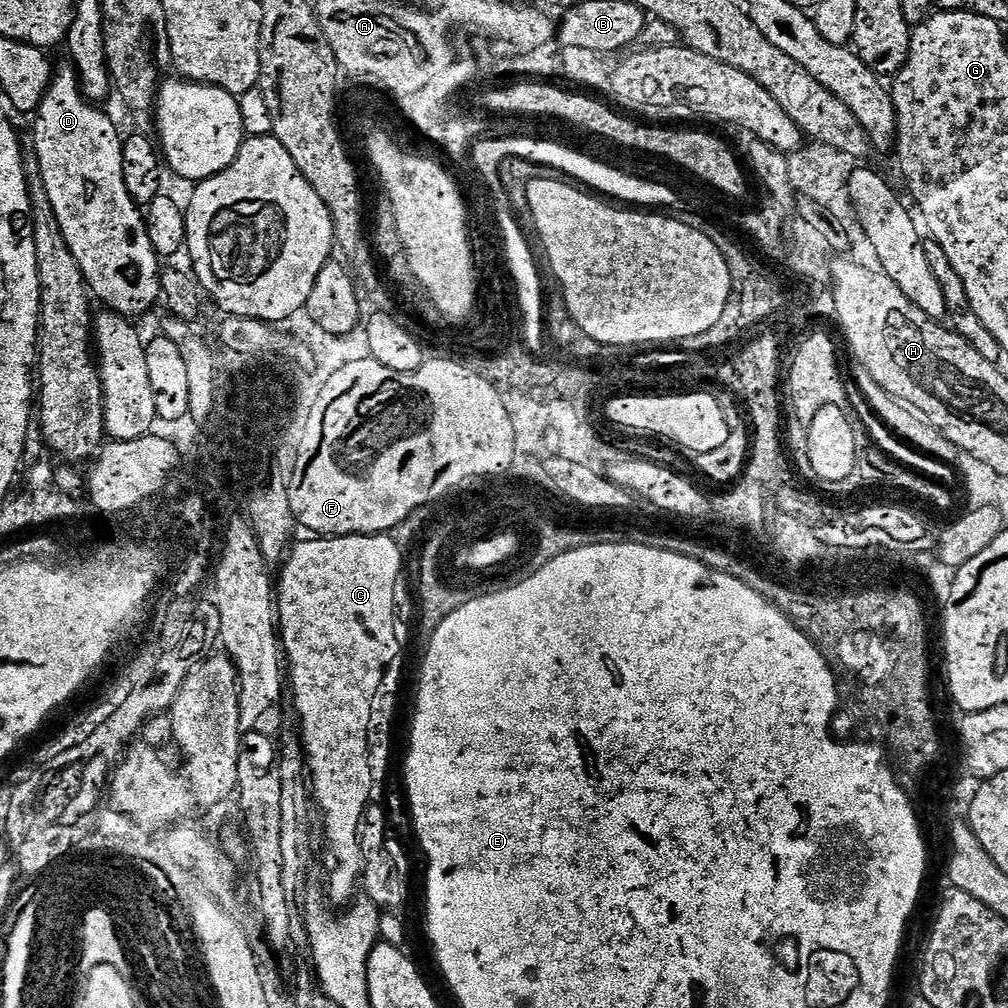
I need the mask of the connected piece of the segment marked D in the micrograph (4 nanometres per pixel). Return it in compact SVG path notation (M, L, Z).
M71 63L55 69L52 84L44 96L36 119L36 152L34 158L40 164L42 182L50 204L57 216L61 234L68 243L78 263L84 270L91 289L105 300L107 307L123 317L135 318L162 296L161 257L152 244L149 221L142 213L141 205L133 200L124 177L124 140L116 124L103 112L103 107L88 100L80 90L80 78Z

